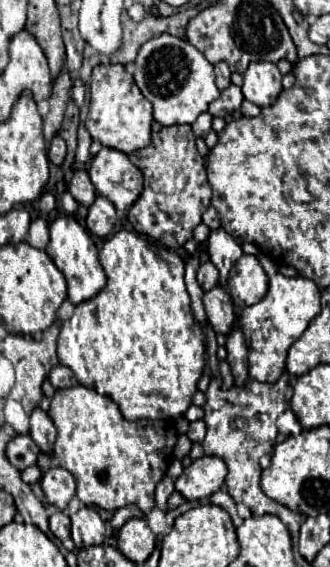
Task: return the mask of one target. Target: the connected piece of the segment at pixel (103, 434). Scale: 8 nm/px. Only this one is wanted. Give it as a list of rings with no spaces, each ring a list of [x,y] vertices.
[[[75,385],[71,389],[55,391],[51,399],[49,415],[57,427],[57,441],[53,449],[53,463],[65,467],[77,481],[77,497],[85,505],[95,505],[99,509],[115,511],[125,505],[137,505],[145,515],[155,507],[155,487],[167,473],[173,459],[173,449],[177,445],[177,423],[173,419],[139,419],[127,421],[119,407],[93,389]]]

